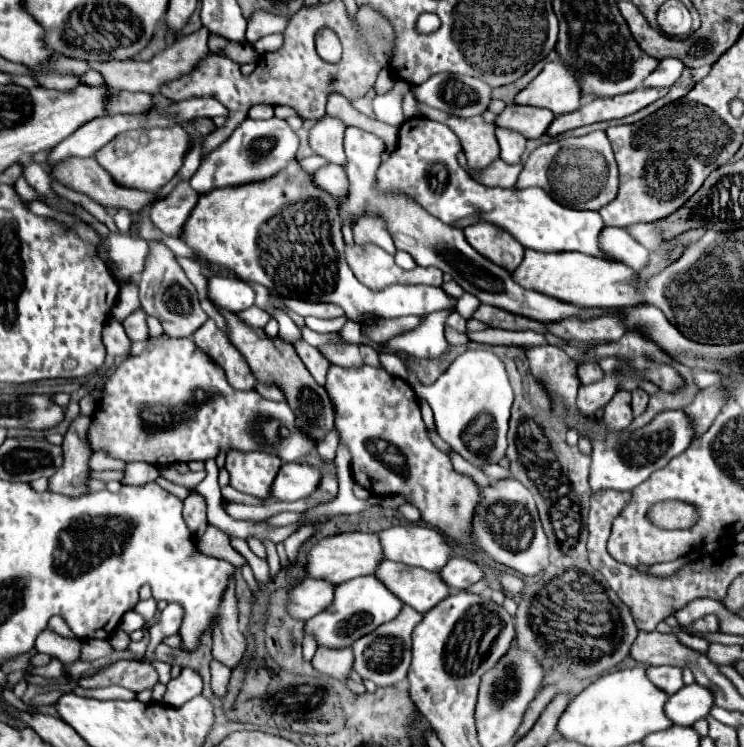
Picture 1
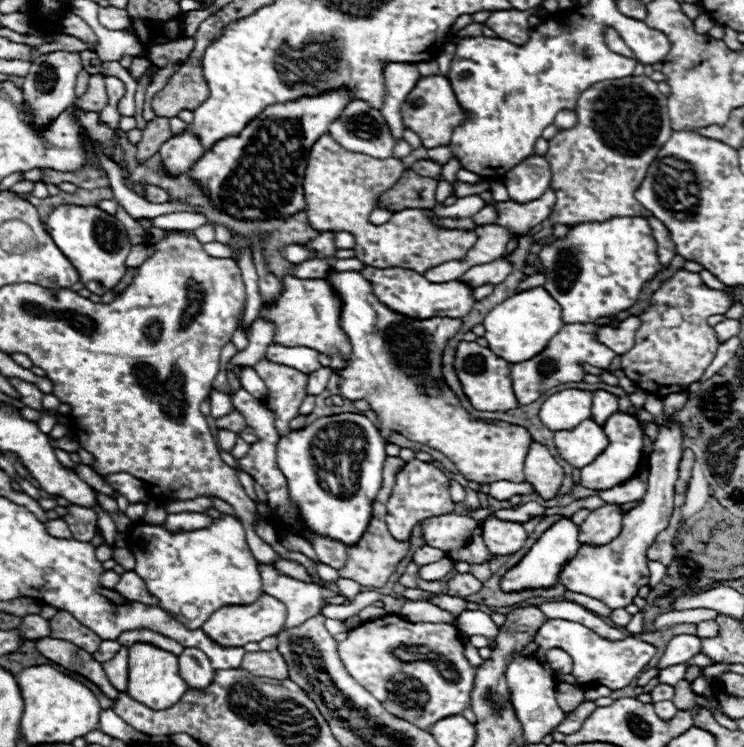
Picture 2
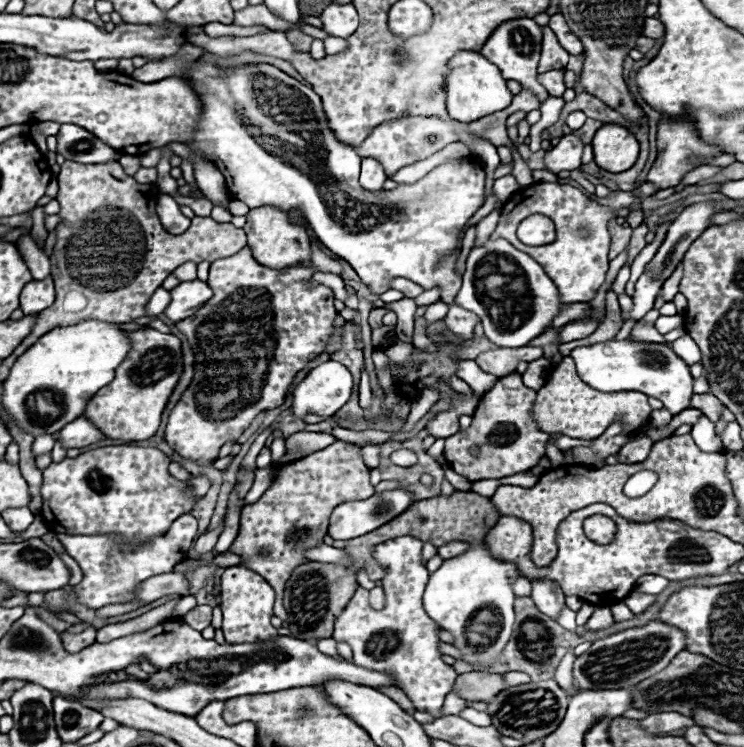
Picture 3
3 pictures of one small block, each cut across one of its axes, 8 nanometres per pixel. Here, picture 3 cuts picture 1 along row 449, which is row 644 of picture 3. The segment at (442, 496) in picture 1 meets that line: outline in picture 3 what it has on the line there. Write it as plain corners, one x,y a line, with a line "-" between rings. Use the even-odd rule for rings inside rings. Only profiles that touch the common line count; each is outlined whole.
400,536
376,546
374,556
386,568
382,588
386,592
386,608
376,612
368,604
368,590
358,586
344,612
336,618
334,640
350,644
354,650
354,664
366,666
366,670
382,670
390,674
398,688
406,692
416,710
438,714
444,696
452,690
458,674
442,660
438,642
453,643
453,636
434,624
422,608
422,594
428,582
428,570
420,562
422,542
412,536

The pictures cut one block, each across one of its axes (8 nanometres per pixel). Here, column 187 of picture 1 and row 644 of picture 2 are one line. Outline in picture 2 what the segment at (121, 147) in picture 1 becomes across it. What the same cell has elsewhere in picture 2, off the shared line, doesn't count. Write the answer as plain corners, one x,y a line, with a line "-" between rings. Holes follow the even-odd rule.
136,642
128,646
128,678
130,680
128,680
126,694
154,710
164,710
174,706
182,698
182,694
188,690
188,684
180,678
178,656
158,646
152,646
148,642

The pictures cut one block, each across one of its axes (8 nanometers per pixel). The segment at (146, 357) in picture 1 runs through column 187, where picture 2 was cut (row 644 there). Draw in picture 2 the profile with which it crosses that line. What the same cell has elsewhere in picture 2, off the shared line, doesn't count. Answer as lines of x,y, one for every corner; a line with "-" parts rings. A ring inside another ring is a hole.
396,614
384,619
364,622
348,632
344,642
338,642
338,654
356,682
360,682
382,706
420,728
430,728
448,714
460,714
470,704
476,668
464,658
460,634
450,624
408,622
-
442,670
456,672
458,680
450,680

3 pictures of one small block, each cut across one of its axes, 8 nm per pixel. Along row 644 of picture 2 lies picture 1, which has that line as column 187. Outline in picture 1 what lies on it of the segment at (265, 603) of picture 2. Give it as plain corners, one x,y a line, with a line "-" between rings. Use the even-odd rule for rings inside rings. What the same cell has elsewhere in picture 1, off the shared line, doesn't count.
294,158
282,172
278,172
278,174
266,178
266,180
258,180
258,182
250,182
250,184
242,184
242,186
230,186
230,188
224,188
224,190
220,188
220,190
212,190
212,192
208,192
208,194
202,194
202,196
198,198
198,204
196,204
196,208
192,210
192,214
190,214
190,218
188,218
188,222
186,222
186,226
184,226
184,236
182,236
182,240
184,240
202,260
208,260
208,262
212,262
212,264
216,264
216,266
220,266
220,268
224,268
224,270
230,270
230,272
238,274
240,278
244,278
244,280
258,282
258,284
266,286
268,290
280,292
282,296
290,296
290,298
298,298
298,300
306,300
306,302
330,302
330,304
336,304
336,306
340,306
340,308
346,312
346,316
348,316
350,320
400,318
400,316
408,316
408,314
426,316
426,314
430,314
430,312
444,310
444,308
450,308
450,306
456,304
456,298
450,298
442,288
434,288
434,286
414,286
414,284
412,284
412,286
390,286
390,288
384,288
384,290
380,290
380,292
374,292
374,290
366,288
364,284
360,284
360,282
356,280
356,276
352,274
350,266
346,264
344,240
342,240
340,228
342,228
342,218
338,216
338,200
336,200
334,196
330,196
328,192
324,192
322,188
318,188
316,182
314,182
314,176
312,176
312,174
306,174
306,172
300,168
298,160
-
264,222
266,222
266,250
264,250
264,240
262,240
262,228
264,228
262,224
264,224

